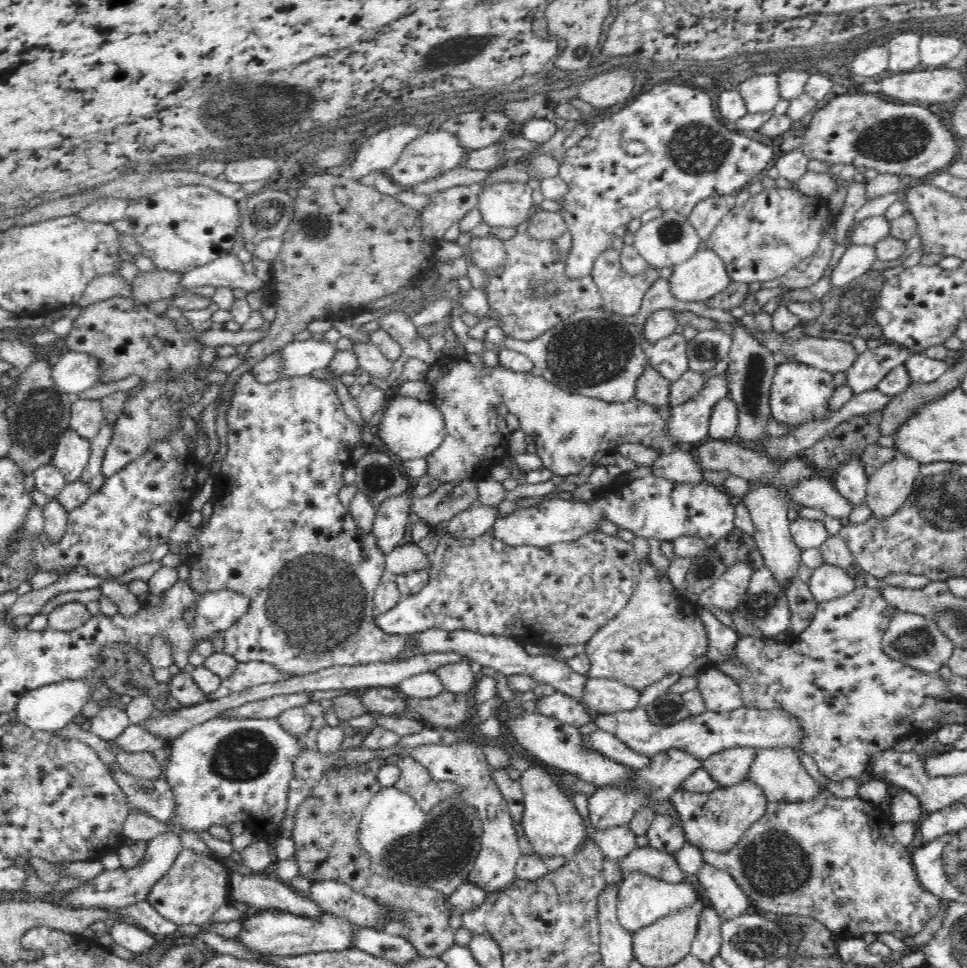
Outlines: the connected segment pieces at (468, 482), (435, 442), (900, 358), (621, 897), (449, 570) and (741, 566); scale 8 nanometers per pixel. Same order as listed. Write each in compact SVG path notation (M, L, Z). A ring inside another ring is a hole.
M466 479L444 483L438 485L436 490L427 496L418 497L411 494L410 501L412 501L412 504L410 504L410 510L412 513L418 514L421 519L433 527L439 523L450 521L454 516L463 512L463 510L472 507L476 503L478 495L477 480Z
M396 392L388 396L378 430L382 442L403 461L427 458L443 443L446 436L443 414L433 402L404 397Z
M883 342L877 348L866 349L846 372L847 385L854 394L877 389L877 385L898 365L905 365L913 352L898 344Z
M634 870L634 872L624 874L623 881L619 886L617 917L622 927L633 933L645 926L654 924L654 922L669 914L693 905L693 902L698 899L700 897L698 897L694 886L690 882L685 880L675 884L664 882L660 878L651 877L648 874Z
M492 529L484 531L480 536L472 538L454 537L444 535L439 538L435 551L429 556L430 572L429 581L416 594L402 597L394 608L385 613L375 615L376 625L385 633L403 634L421 633L428 629L446 629L447 631L464 629L465 631L479 631L480 634L493 634L514 639L521 645L534 645L537 647L559 648L569 644L585 645L609 620L612 620L628 604L636 585L639 583L641 566L639 557L634 552L634 545L622 540L620 537L608 535L598 529L591 530L584 537L572 542L559 542L545 547L530 545L510 546L492 535Z
M742 562L729 566L726 572L699 596L696 604L708 610L710 606L714 606L728 613L736 609L741 596L747 591L753 571L750 564Z

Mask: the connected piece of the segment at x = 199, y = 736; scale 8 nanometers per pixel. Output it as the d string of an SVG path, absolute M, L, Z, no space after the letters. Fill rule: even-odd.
M214 718L190 728L176 739L169 741L172 754L166 764L164 777L174 791L175 815L165 822L171 828L202 833L210 826L227 826L243 822L245 828L260 840L277 836L286 816L288 786L294 778L294 762L304 746L280 725L277 718Z

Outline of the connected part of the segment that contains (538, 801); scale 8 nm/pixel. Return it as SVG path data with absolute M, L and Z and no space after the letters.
M530 766L519 778L524 793L521 826L524 835L532 844L534 851L544 858L572 856L576 848L587 837L581 814L575 807L570 795L554 782L555 775L551 769Z

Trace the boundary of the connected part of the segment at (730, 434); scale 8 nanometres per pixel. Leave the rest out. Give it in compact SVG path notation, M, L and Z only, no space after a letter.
M730 397L722 398L712 408L707 439L733 440L738 426L738 405Z

